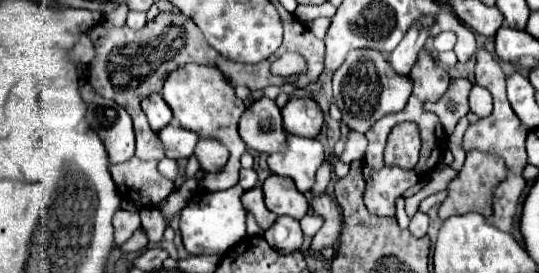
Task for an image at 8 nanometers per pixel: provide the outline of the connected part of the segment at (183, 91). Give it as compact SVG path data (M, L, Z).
M184 64L178 70L174 70L162 88L162 98L174 112L176 122L186 128L196 132L200 138L212 138L224 144L230 152L228 164L224 166L222 172L218 174L206 174L204 180L200 182L200 188L216 192L216 190L226 190L234 184L238 184L238 172L240 172L240 156L246 150L242 138L238 136L238 120L242 112L246 110L244 102L236 98L234 88L226 82L222 72L212 66L202 66L202 64Z

